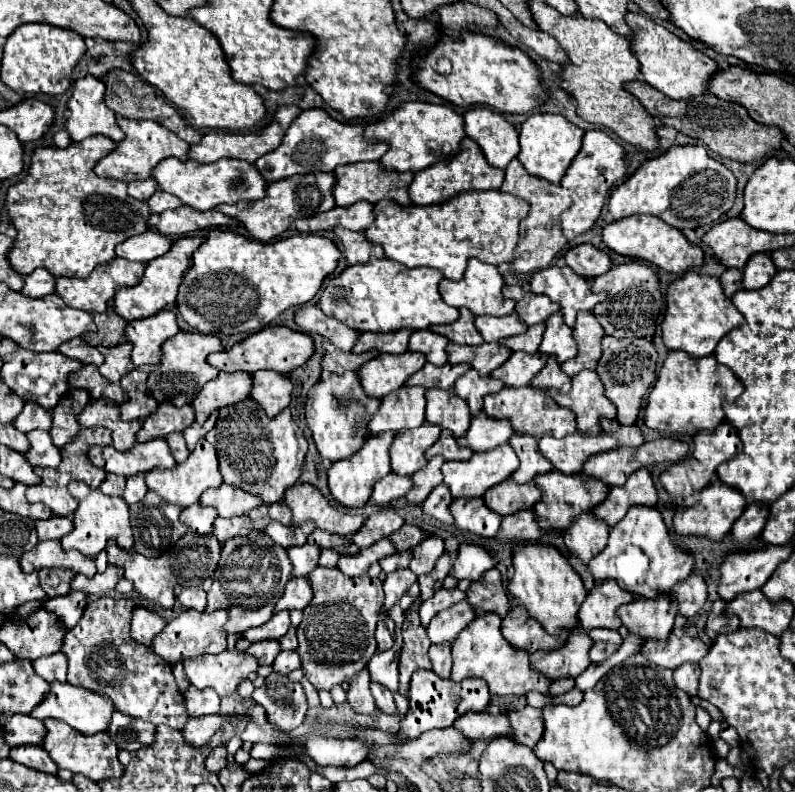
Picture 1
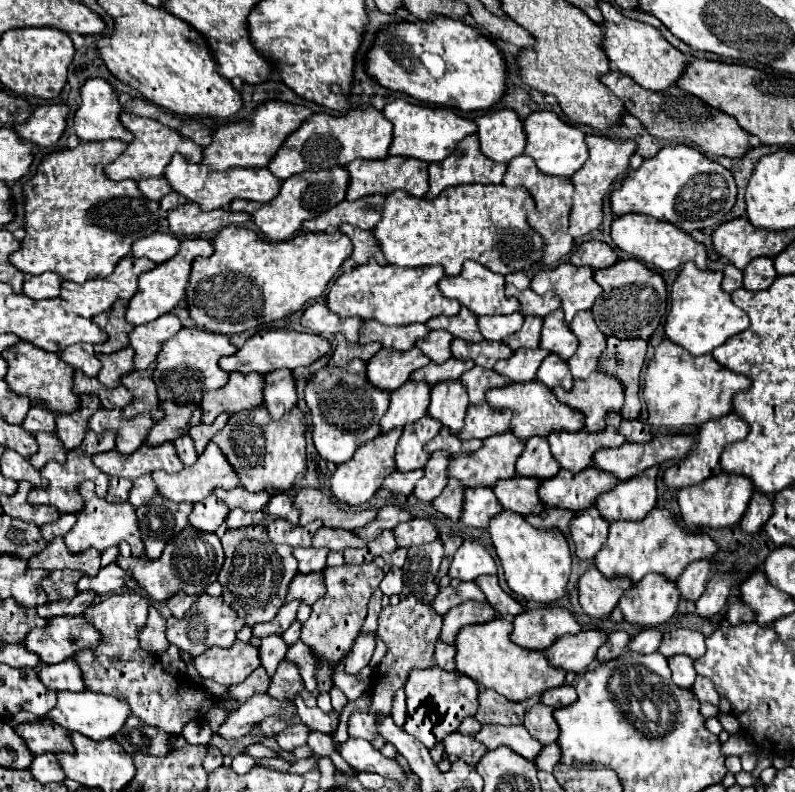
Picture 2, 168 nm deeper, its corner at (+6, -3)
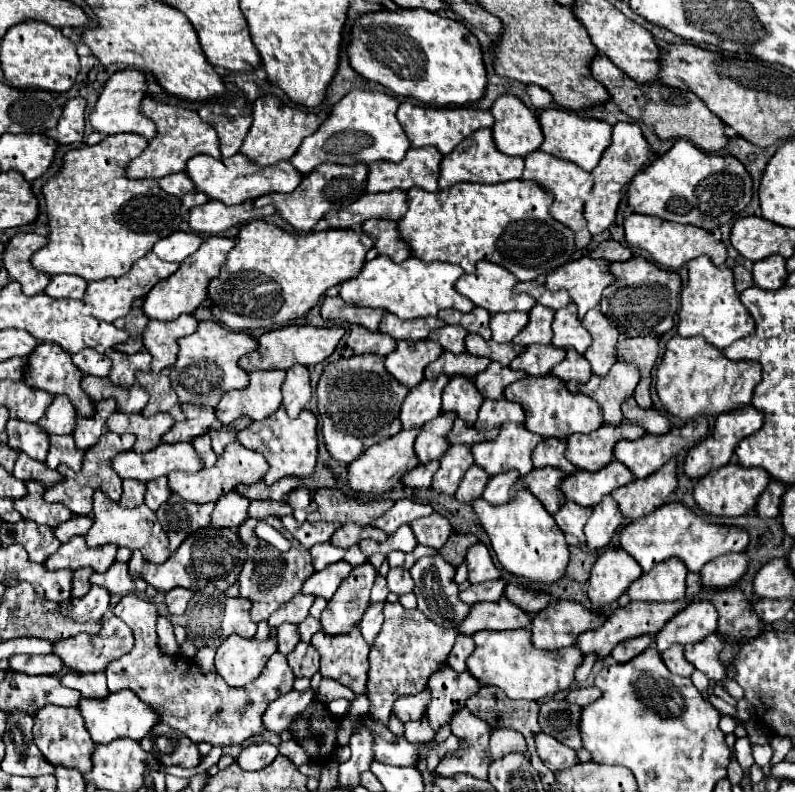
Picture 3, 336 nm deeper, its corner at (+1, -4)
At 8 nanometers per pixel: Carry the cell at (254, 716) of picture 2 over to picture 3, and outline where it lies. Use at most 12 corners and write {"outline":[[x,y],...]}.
{"outline":[[312,689],[272,701],[262,715],[266,731],[286,731],[312,703]]}

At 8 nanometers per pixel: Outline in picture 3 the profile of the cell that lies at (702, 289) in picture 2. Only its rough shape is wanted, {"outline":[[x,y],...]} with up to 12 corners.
{"outline":[[688,263],[678,335],[716,349],[754,331],[732,269]]}

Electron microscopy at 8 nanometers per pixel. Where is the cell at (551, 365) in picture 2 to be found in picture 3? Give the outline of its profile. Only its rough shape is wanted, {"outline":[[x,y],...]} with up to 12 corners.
{"outline":[[574,349],[552,369],[562,381],[580,385],[592,377],[590,363]]}

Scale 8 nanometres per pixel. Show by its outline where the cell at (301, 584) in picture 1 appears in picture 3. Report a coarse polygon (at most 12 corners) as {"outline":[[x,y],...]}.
{"outline":[[346,561],[314,571],[302,593],[332,599],[340,581],[350,573]]}

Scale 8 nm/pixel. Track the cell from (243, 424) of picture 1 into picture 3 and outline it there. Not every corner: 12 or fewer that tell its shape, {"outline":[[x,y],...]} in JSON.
{"outline":[[280,407],[238,431],[268,461],[262,481],[314,471],[316,417]]}

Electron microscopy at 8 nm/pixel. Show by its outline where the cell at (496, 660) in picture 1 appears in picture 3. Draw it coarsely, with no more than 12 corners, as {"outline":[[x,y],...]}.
{"outline":[[528,629],[478,631],[466,659],[510,699],[564,691],[576,647],[542,651]]}

